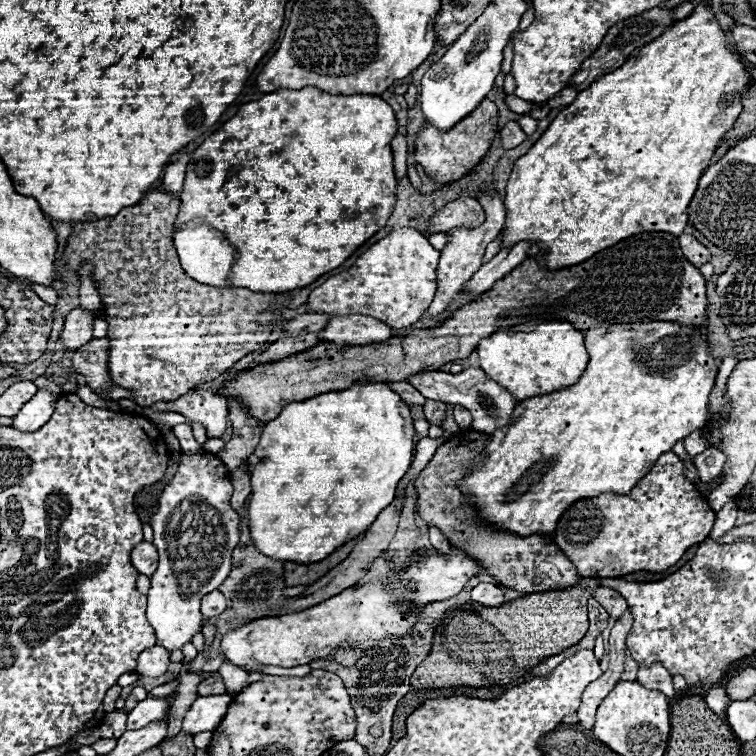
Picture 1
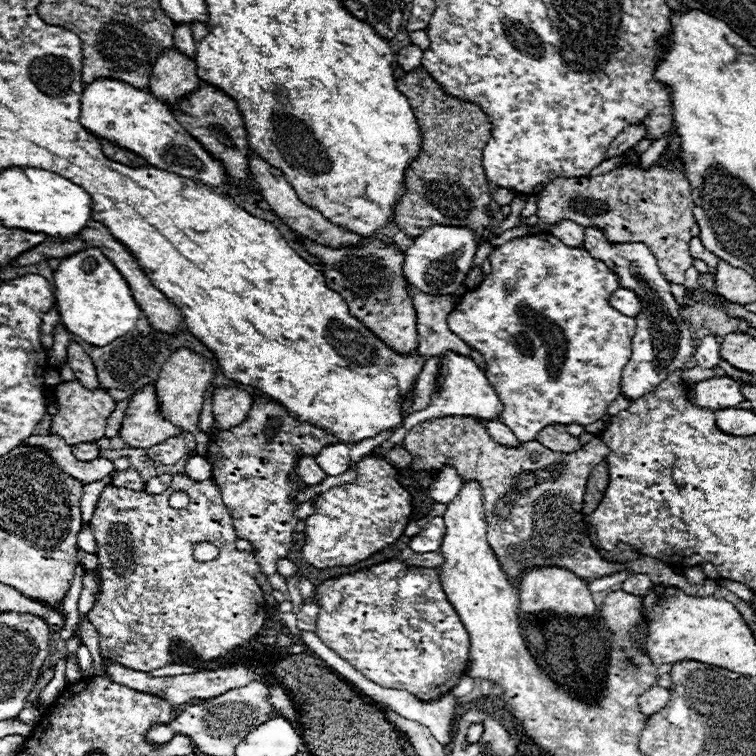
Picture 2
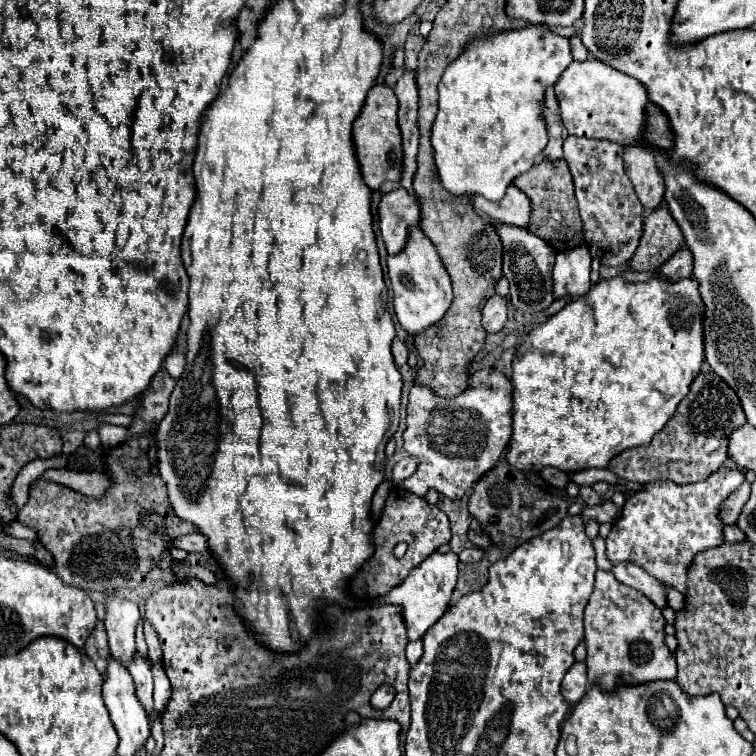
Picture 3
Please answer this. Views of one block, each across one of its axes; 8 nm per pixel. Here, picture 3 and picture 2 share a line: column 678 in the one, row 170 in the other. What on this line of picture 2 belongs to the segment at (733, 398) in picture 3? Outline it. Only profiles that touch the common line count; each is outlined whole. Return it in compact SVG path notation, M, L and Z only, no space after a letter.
M422 66L412 72L406 72L396 82L396 86L412 104L412 112L416 116L416 122L422 134L422 146L416 160L412 160L412 164L404 172L406 192L394 206L394 224L410 238L414 238L418 232L424 232L424 228L428 228L430 224L452 224L452 226L464 224L464 226L470 226L476 232L476 236L484 238L484 230L490 224L488 204L492 200L488 180L484 186L486 174L482 168L482 150L488 144L490 132L492 132L492 124L488 116L482 112L478 104L468 102L464 98L448 96L444 88L436 84L436 80Z

